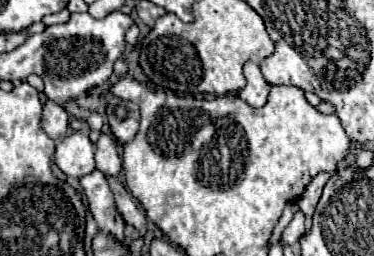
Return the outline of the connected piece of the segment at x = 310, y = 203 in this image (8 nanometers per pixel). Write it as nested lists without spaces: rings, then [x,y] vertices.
[[[320,172],[320,174],[308,184],[308,188],[304,190],[304,194],[300,196],[298,206],[300,206],[300,210],[302,210],[308,218],[312,218],[312,214],[314,214],[314,210],[316,210],[316,204],[318,204],[320,196],[322,196],[322,188],[324,188],[324,184],[328,182],[328,178],[330,178],[328,172]]]

